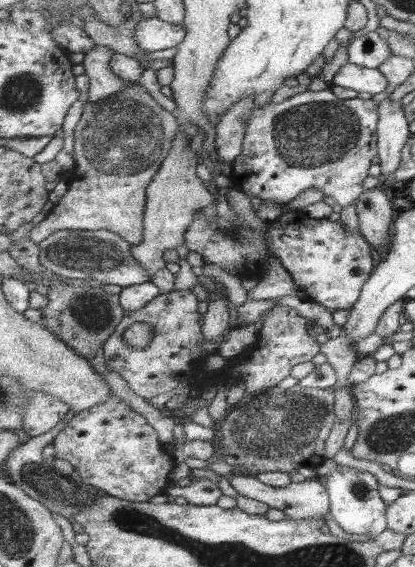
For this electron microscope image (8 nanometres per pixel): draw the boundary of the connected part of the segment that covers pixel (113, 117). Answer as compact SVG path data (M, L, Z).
M131 85L126 89L120 90L120 93L113 94L112 97L100 100L99 102L90 102L83 104L83 112L80 121L74 130L74 161L76 166L73 168L73 178L70 182L69 191L61 199L58 207L53 209L53 212L46 214L36 221L30 232L30 239L37 244L43 242L43 239L49 238L51 234L55 234L58 230L109 230L122 236L131 244L141 244L145 230L143 229L143 218L145 218L145 204L147 204L147 191L149 185L153 182L155 175L161 170L161 164L166 161L166 158L173 149L175 138L179 133L179 122L174 112L165 110L147 90L141 85Z

